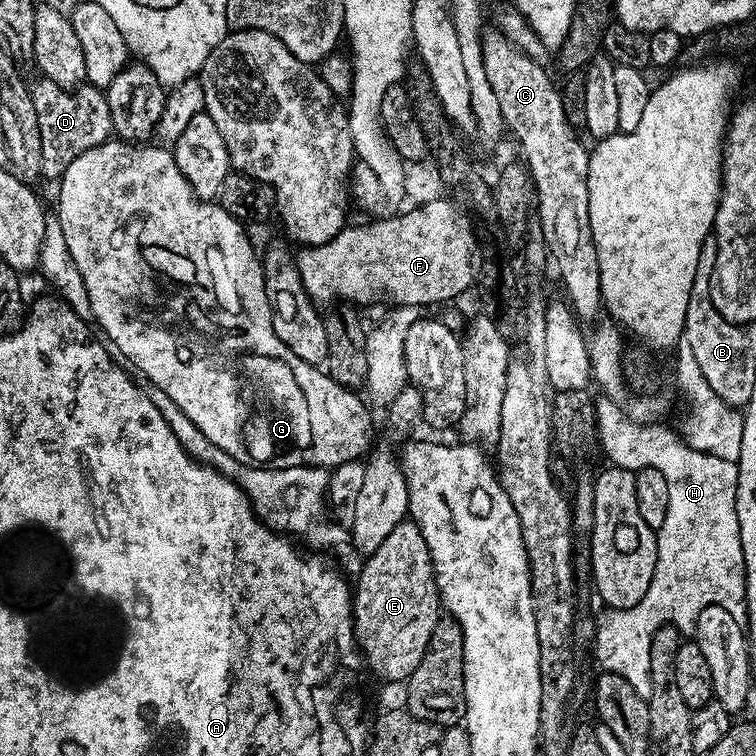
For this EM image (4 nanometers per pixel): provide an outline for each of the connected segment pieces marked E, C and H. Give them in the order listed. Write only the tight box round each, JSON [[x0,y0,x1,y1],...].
[[352,518,442,681],[484,31,602,322],[594,398,748,697]]

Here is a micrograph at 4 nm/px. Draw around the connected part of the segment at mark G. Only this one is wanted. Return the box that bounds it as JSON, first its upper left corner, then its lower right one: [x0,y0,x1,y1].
[54,138,372,470]

